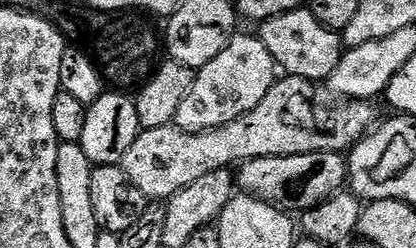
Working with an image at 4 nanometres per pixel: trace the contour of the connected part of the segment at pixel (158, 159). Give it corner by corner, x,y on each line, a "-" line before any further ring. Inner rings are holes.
293,77
279,78
272,85
272,89
268,89
264,101
260,101
260,105
256,105
256,109
252,109
246,115
241,115
236,121
232,121
224,127
216,127
212,131
191,133
179,131
174,125
142,131
136,137
132,149
128,151
124,160
124,170
130,183
136,185
136,189
140,189
140,193
144,193
147,200
169,201
173,195
188,189
188,185
200,181
202,177
208,177
214,171
224,171
235,165
247,163
250,159
296,157
321,151
349,152
361,139
365,139
371,128
375,126
374,111
370,108
372,106
369,102
350,101
342,105
346,107
338,107
335,111
325,111
322,107
313,107
312,104
302,100
302,87
304,88
303,80

